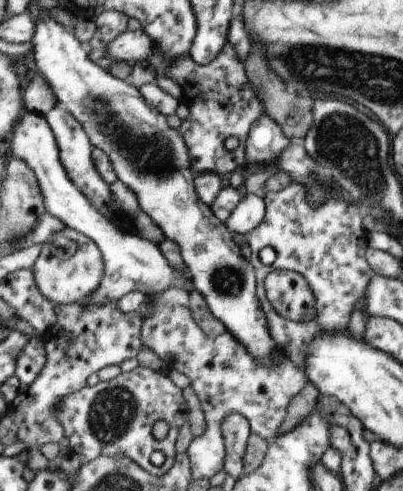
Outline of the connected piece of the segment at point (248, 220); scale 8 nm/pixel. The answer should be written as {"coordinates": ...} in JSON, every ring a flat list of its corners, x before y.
{"coordinates":[[244,191,241,201,233,208,224,223,231,235,236,233,246,236,262,222,265,213,265,199]]}

